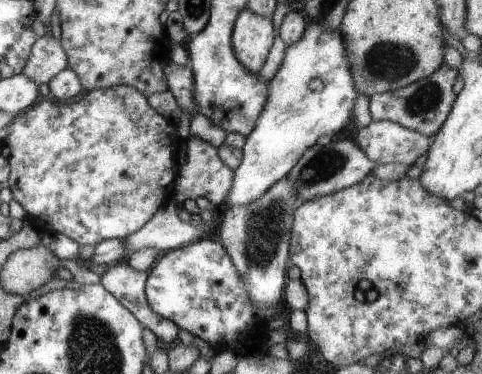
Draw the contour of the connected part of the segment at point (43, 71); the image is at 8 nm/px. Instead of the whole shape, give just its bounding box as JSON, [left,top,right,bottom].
[22,36,68,86]

